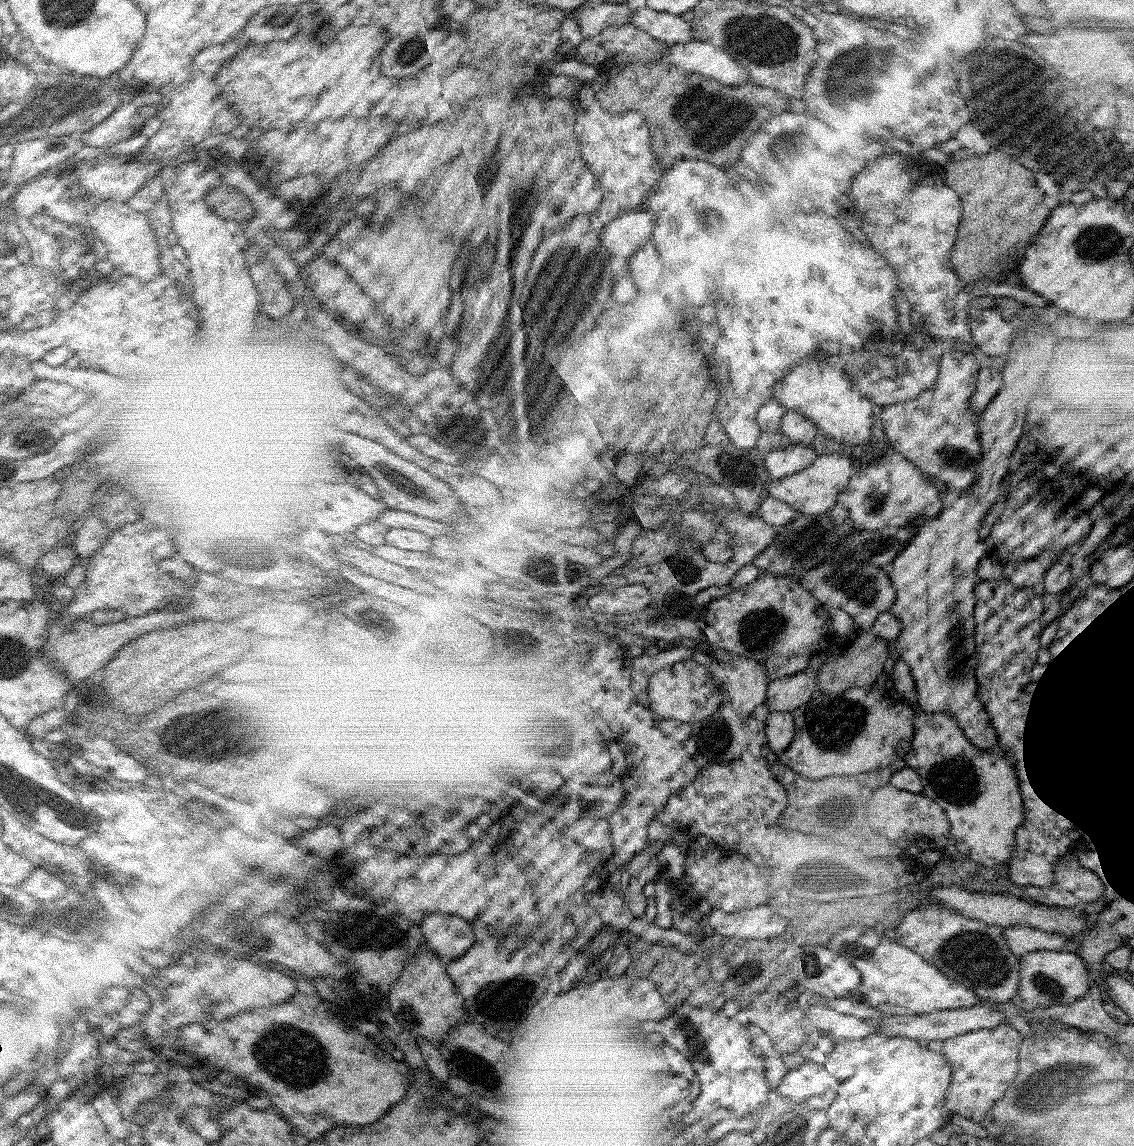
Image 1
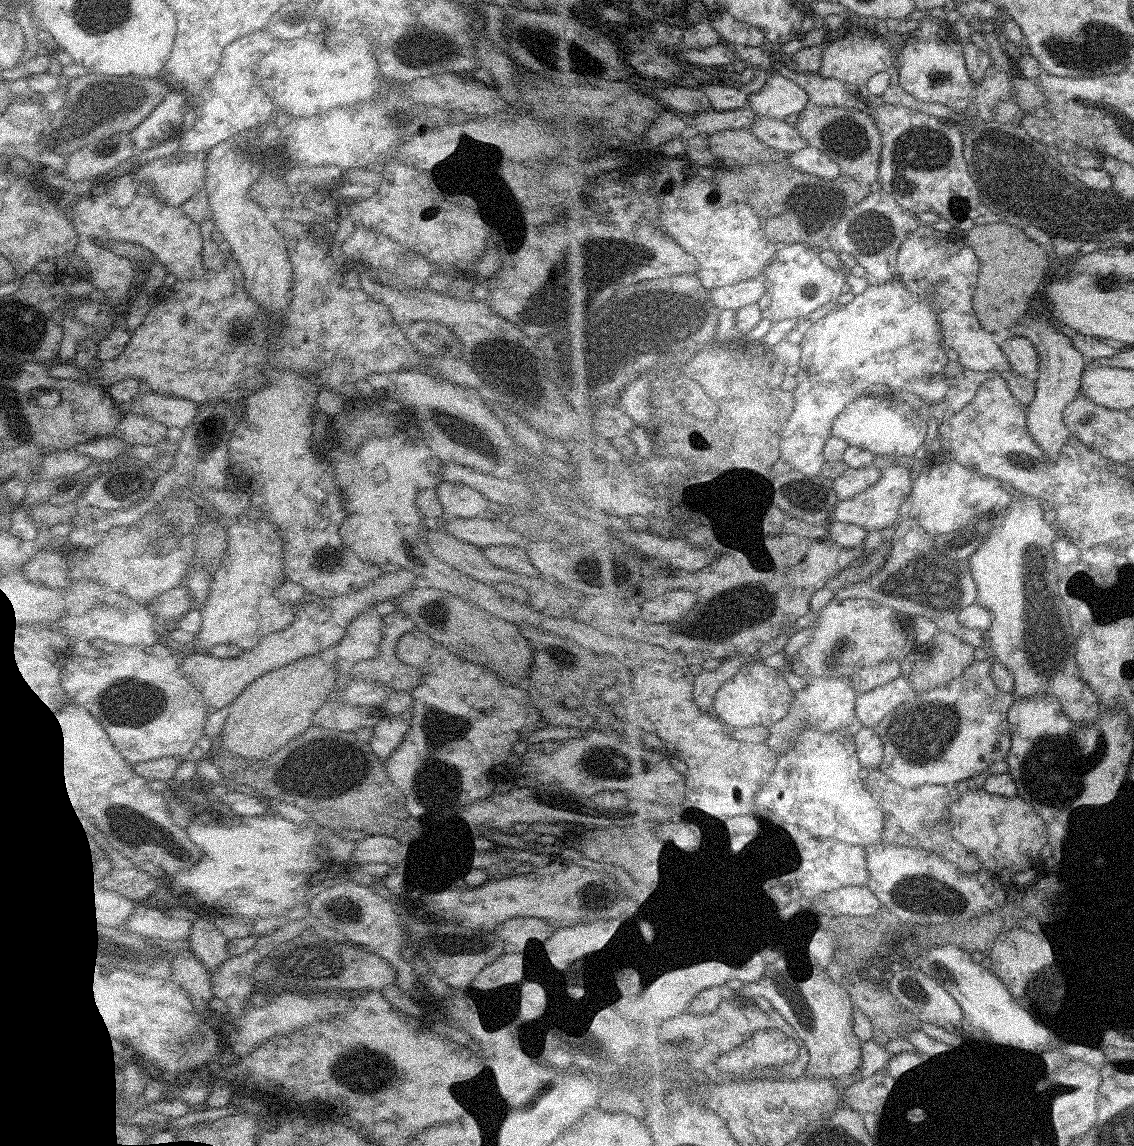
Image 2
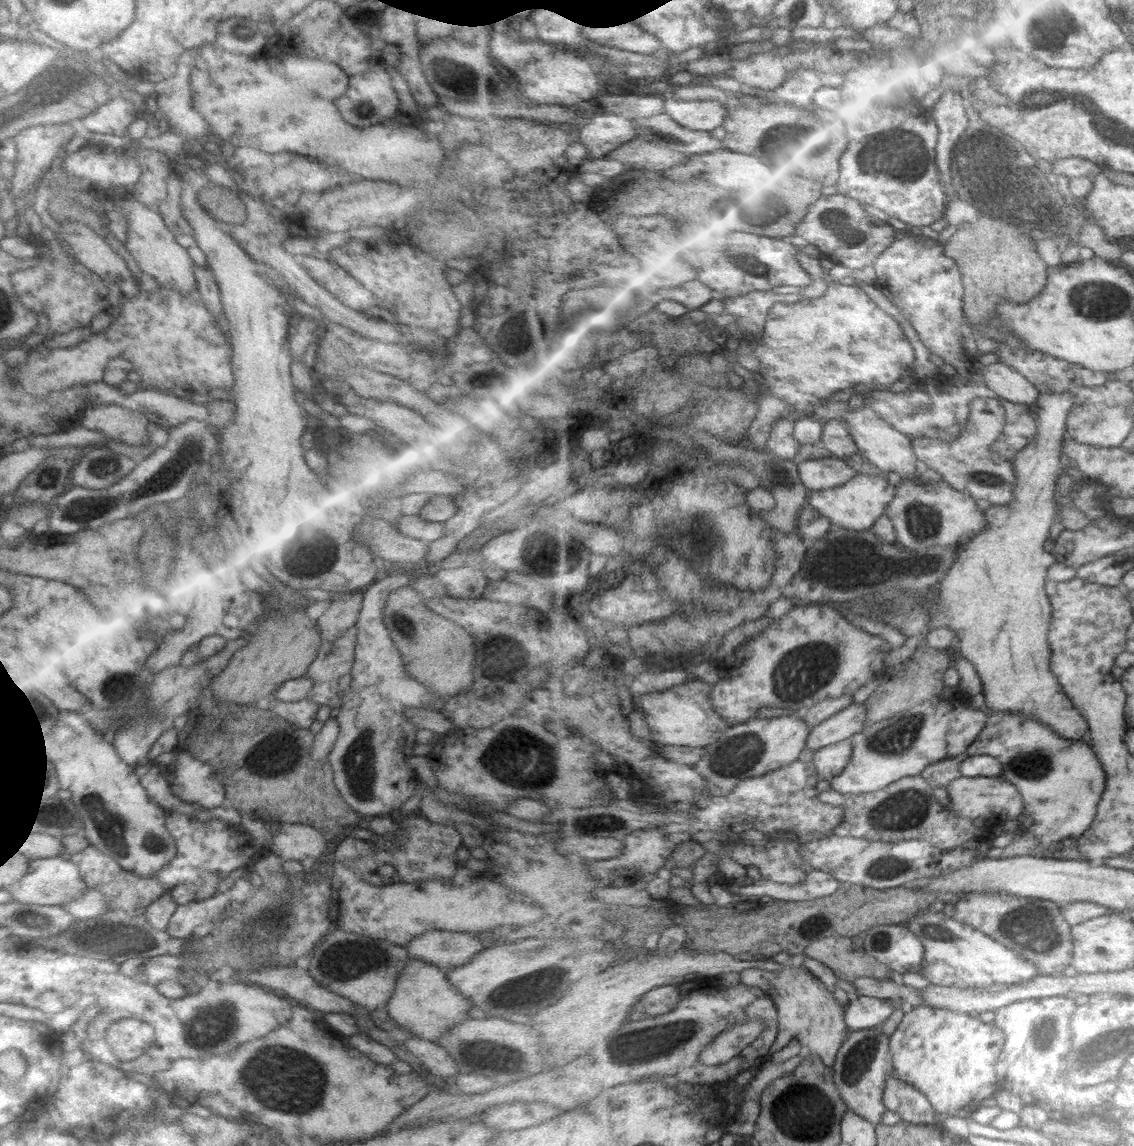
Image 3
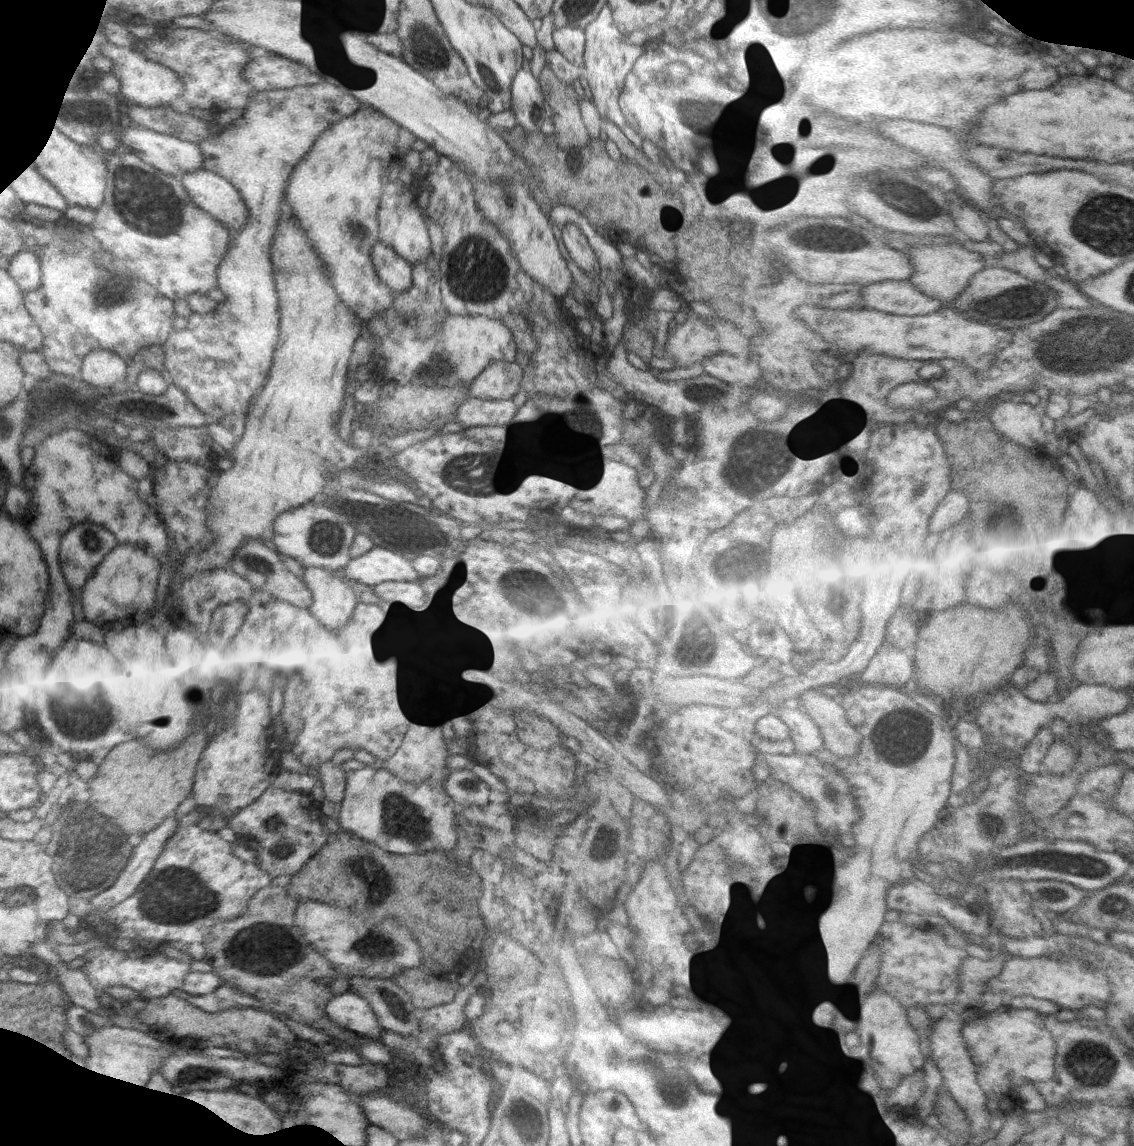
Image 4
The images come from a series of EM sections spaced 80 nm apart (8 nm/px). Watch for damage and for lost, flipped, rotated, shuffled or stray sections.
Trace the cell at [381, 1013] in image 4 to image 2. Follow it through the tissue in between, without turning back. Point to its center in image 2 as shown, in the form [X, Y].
[782, 136]

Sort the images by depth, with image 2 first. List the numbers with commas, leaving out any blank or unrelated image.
2, 1, 3, 4

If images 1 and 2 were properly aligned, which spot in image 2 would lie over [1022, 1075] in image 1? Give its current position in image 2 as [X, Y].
[1106, 1118]

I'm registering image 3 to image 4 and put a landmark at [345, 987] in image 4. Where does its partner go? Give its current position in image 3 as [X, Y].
[709, 135]

